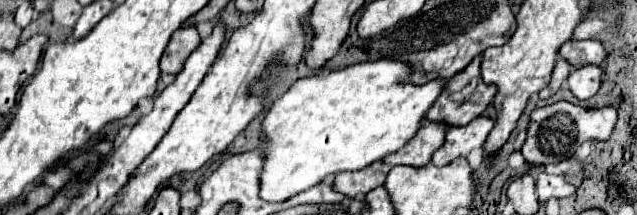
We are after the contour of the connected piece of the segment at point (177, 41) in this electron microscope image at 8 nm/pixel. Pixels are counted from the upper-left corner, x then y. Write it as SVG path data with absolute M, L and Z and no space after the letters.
M193 26L189 28L179 28L173 36L171 42L165 48L165 54L161 58L161 72L177 74L181 72L185 60L191 56L191 52L201 44L201 38Z

